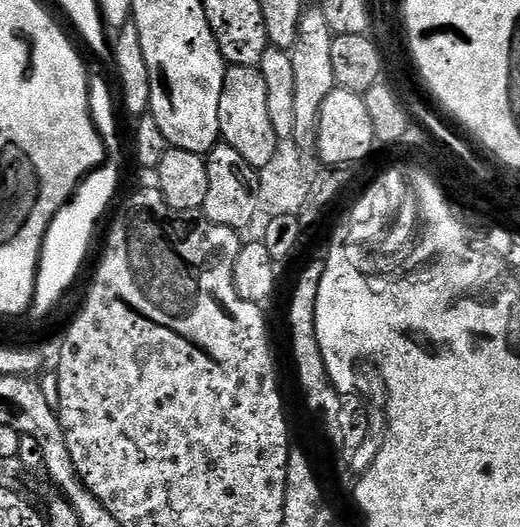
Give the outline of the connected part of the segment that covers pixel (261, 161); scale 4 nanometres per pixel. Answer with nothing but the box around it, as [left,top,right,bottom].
[220,67,280,168]

